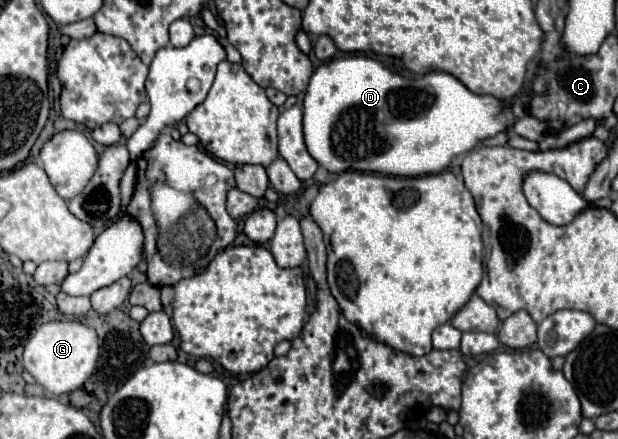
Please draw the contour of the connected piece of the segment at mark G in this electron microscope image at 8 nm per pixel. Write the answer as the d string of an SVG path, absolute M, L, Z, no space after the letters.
M53 320L41 324L35 334L27 340L23 352L23 366L31 376L51 394L67 394L81 388L95 370L99 358L99 338L91 326L81 322L67 322L67 320Z

